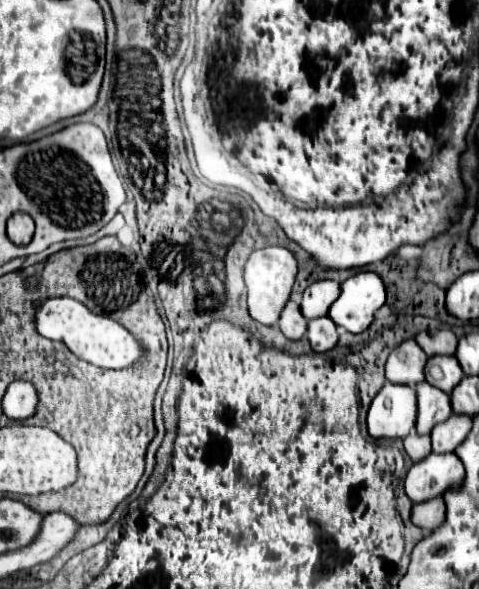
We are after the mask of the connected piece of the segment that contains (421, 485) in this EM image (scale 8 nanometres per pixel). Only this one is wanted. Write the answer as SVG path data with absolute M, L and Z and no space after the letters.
M431 452L421 462L415 462L405 478L405 492L413 502L423 502L435 494L443 494L463 480L463 464L457 454Z

